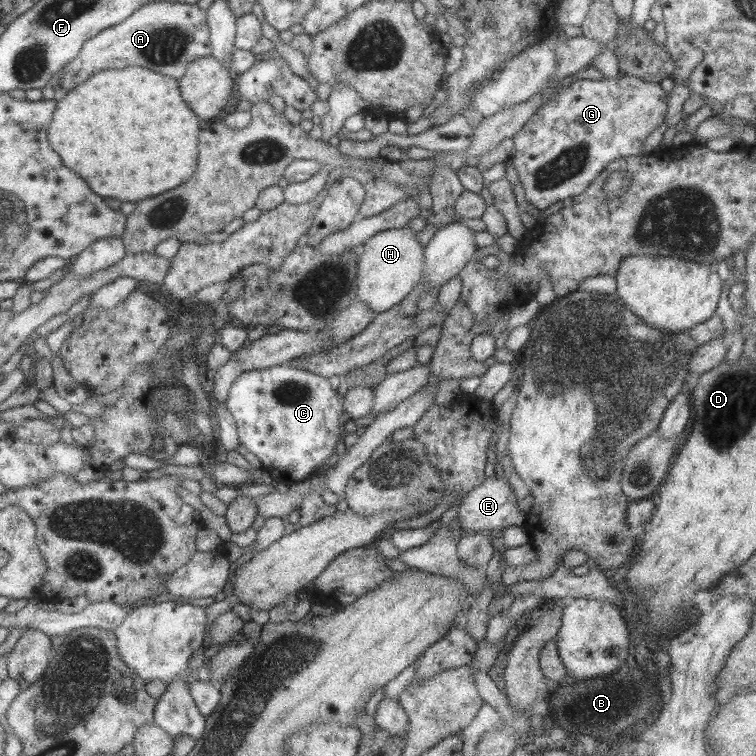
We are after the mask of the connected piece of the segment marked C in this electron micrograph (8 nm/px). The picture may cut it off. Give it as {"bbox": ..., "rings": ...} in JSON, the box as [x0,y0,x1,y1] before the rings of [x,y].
{"bbox":[223,363,346,486],"rings":[[[285,363],[244,372],[232,384],[223,403],[237,422],[241,445],[260,459],[262,469],[268,471],[273,479],[290,486],[313,477],[335,453],[338,440],[346,436],[342,422],[342,412],[345,411],[343,397],[326,378]]]}

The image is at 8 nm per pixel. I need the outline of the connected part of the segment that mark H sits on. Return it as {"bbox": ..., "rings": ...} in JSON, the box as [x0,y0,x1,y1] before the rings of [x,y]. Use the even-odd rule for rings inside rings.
{"bbox":[356,226,424,314],"rings":[[[408,226],[377,232],[360,250],[356,288],[358,301],[376,314],[400,306],[407,294],[420,283],[424,269],[424,246]]]}

